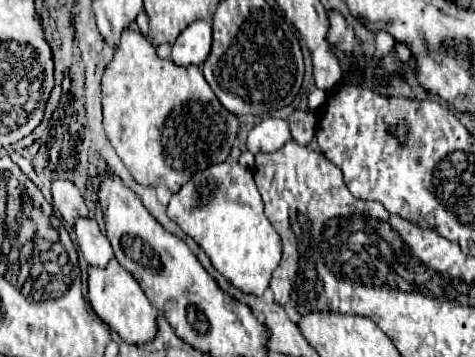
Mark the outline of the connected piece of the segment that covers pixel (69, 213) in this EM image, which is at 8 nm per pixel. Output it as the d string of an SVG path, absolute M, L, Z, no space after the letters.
M54 181L52 183L52 197L54 197L54 207L60 211L68 233L74 231L78 217L90 217L86 203L84 203L84 199L74 183Z

